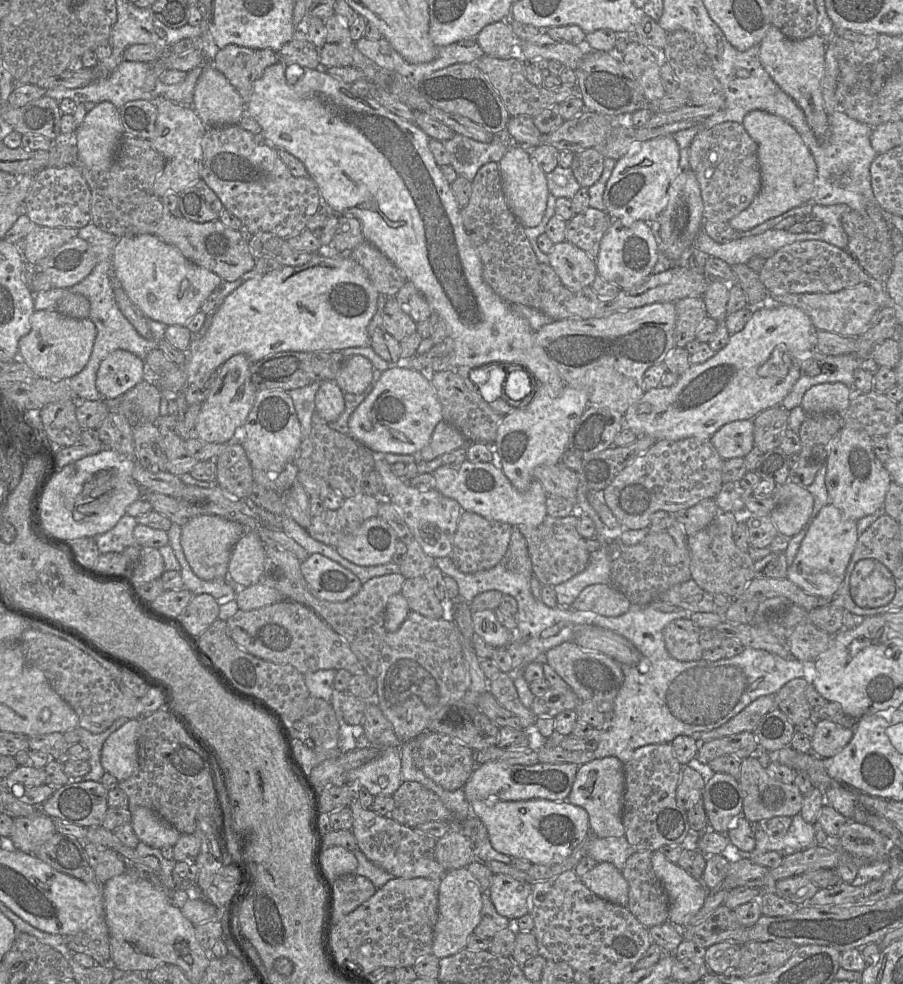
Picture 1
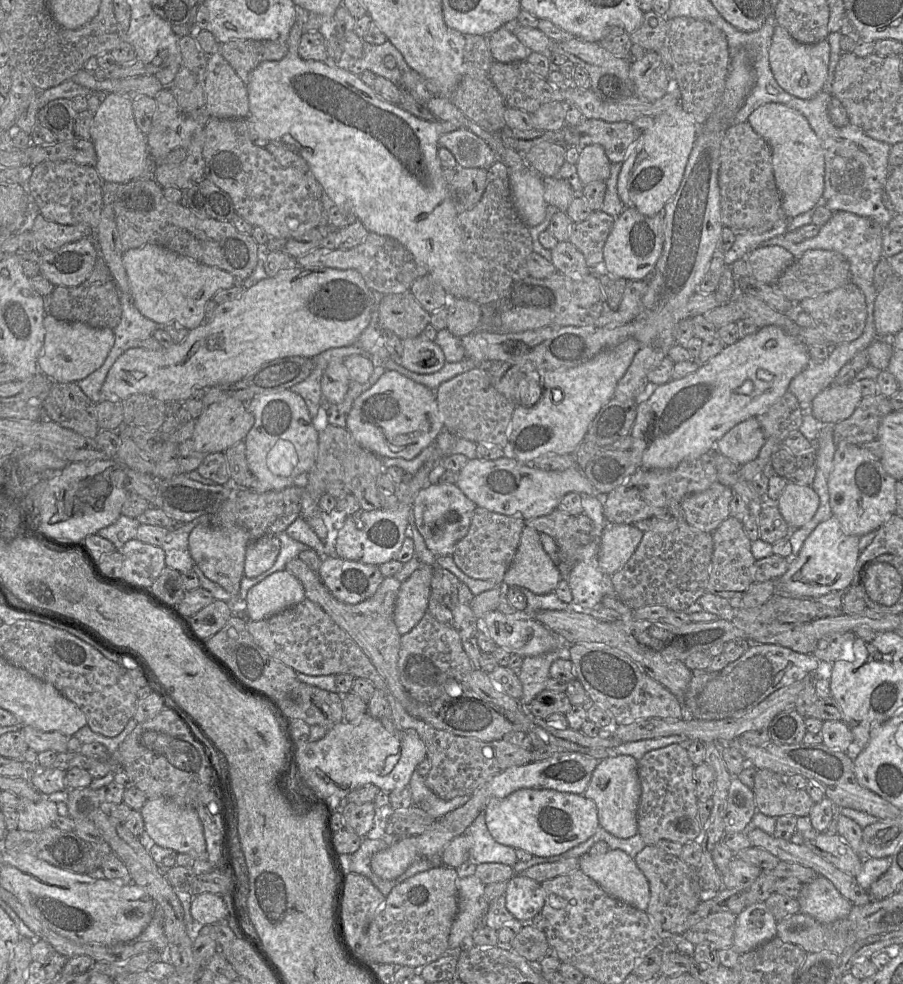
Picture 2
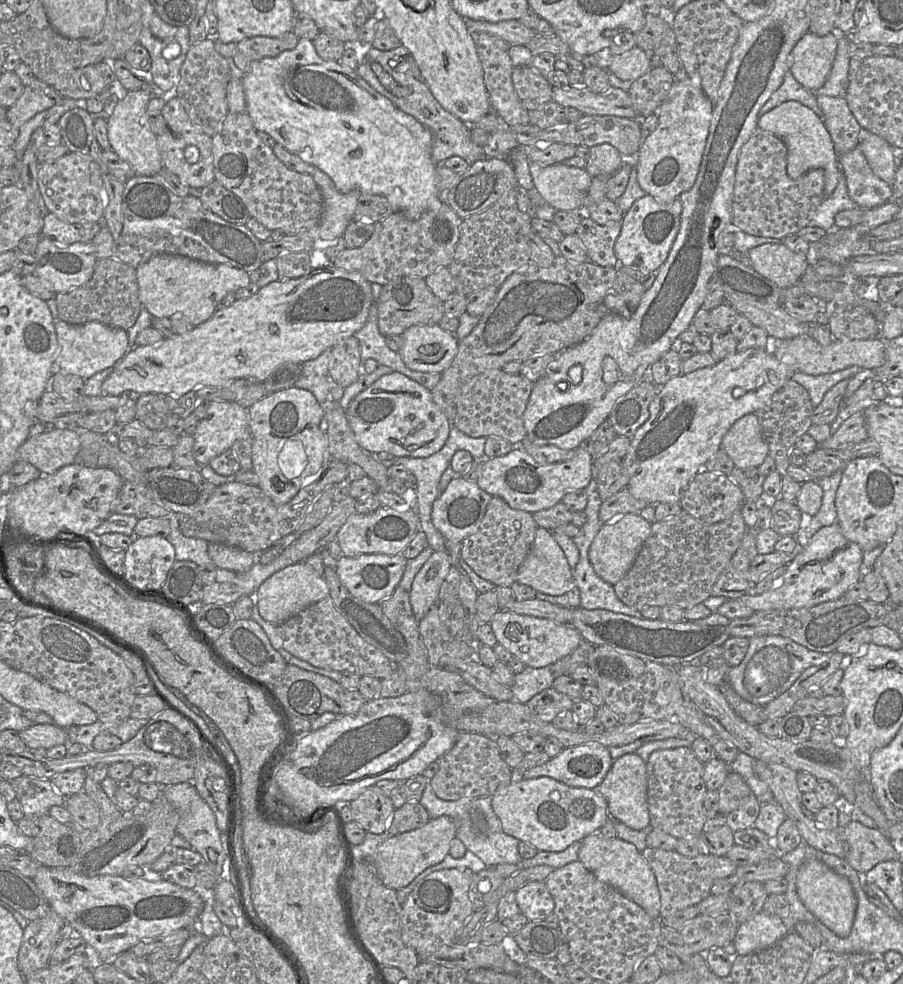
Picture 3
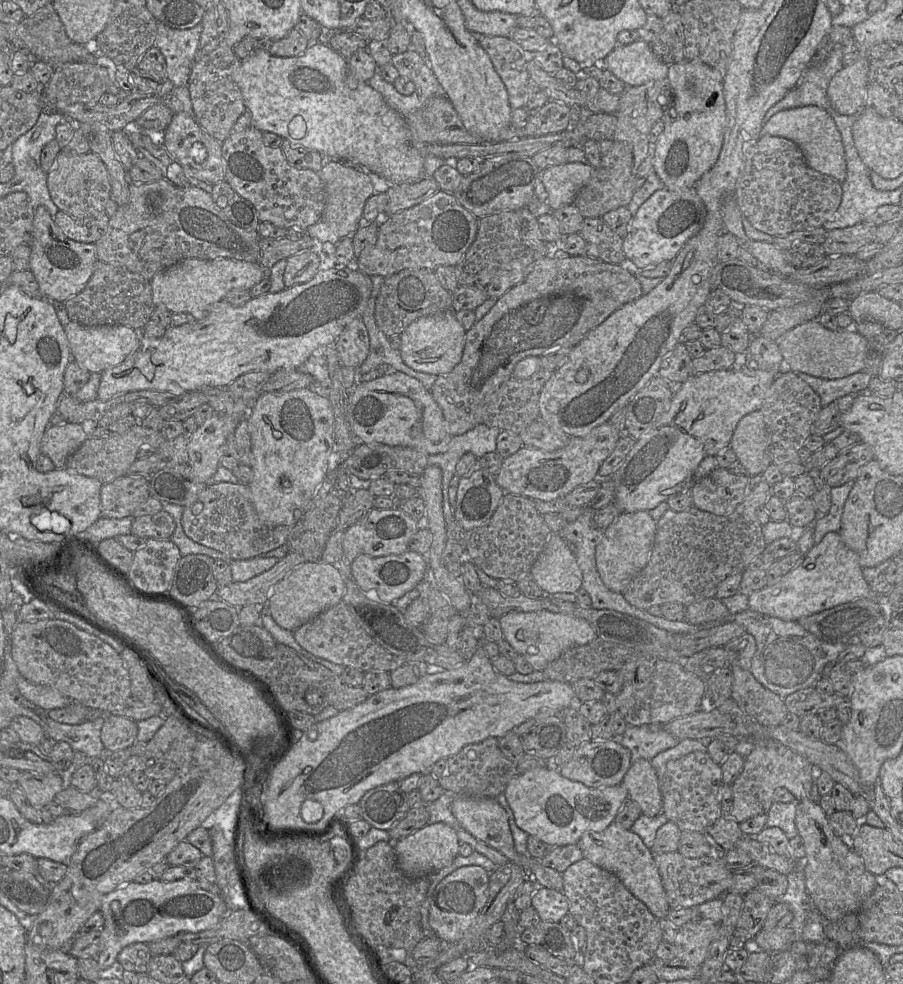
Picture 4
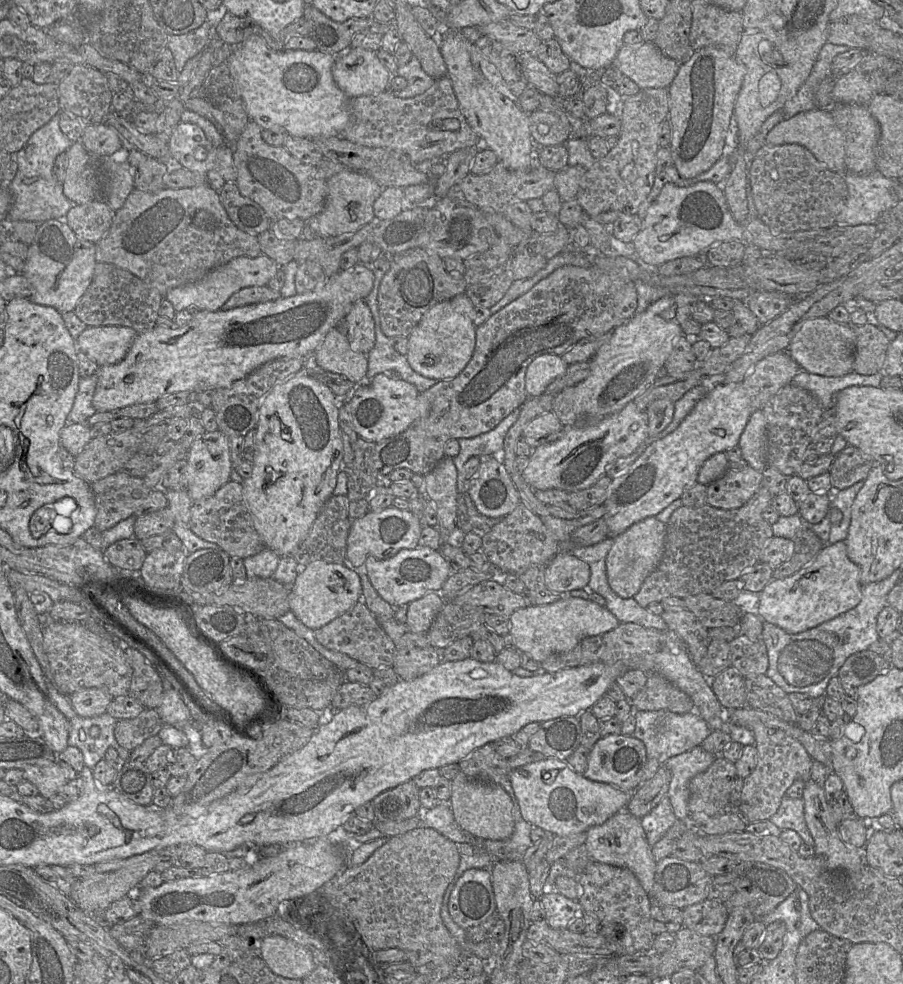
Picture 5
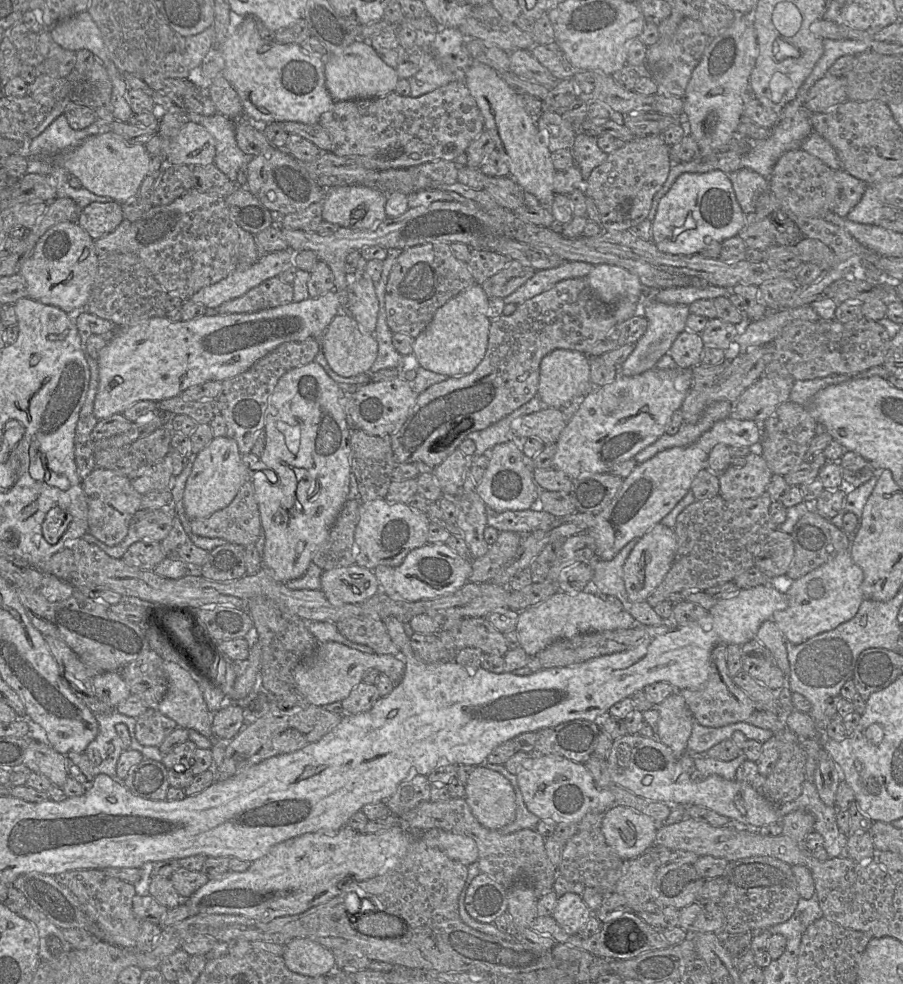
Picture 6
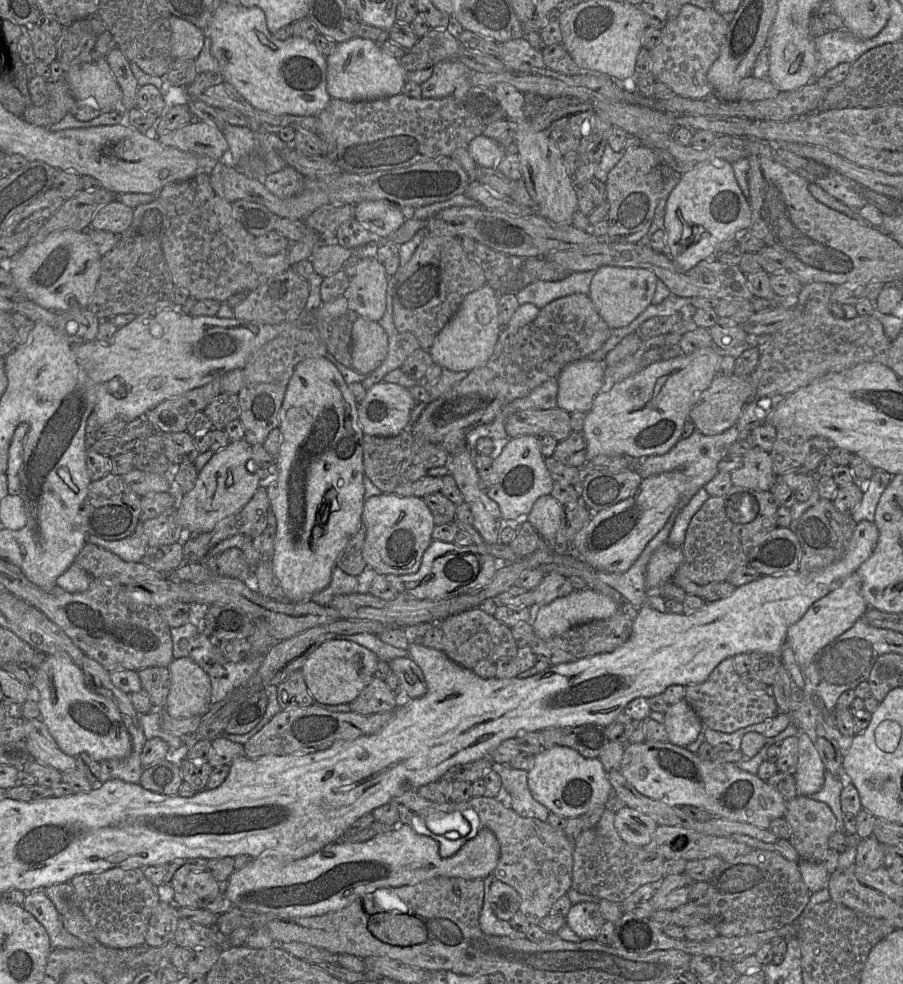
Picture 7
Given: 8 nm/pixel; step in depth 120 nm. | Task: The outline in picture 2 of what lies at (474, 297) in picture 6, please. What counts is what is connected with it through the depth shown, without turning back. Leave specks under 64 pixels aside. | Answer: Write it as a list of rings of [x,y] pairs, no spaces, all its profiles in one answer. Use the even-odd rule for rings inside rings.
[[[417,336],[406,338],[402,342],[400,364],[408,370],[430,374],[439,371],[446,363],[443,350],[434,340]]]

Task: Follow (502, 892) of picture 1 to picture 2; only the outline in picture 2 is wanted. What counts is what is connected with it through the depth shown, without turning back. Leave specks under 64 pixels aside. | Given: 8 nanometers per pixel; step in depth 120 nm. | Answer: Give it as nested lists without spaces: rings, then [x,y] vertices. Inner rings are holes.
[[[515,874],[507,881],[506,908],[520,921],[530,921],[540,914],[545,903],[545,894],[539,882]]]

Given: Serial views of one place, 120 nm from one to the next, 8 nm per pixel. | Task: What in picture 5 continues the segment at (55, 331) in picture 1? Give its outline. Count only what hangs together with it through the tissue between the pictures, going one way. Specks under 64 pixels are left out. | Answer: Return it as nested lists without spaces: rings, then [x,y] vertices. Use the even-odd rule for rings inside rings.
[[[88,326],[76,339],[76,345],[99,366],[113,365],[125,357],[137,335],[131,327]]]

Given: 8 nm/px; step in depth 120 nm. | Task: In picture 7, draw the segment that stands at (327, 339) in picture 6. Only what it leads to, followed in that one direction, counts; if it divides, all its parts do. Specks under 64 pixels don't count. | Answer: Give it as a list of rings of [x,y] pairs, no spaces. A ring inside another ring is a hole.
[[[357,317],[352,325],[352,367],[367,375],[385,359],[388,351],[388,337],[376,321]]]

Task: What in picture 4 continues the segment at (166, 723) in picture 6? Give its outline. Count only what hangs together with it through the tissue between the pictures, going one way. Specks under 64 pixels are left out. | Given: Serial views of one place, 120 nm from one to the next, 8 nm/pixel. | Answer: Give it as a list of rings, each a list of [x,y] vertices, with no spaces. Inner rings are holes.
[[[106,714],[101,729],[101,741],[108,752],[131,747],[137,741],[137,722],[118,715]]]

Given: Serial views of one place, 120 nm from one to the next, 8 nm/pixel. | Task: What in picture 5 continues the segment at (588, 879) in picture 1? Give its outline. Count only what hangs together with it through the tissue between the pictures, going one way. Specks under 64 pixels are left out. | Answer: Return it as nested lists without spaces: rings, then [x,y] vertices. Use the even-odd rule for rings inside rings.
[[[624,809],[611,816],[600,825],[590,827],[586,832],[585,845],[593,861],[631,870],[645,892],[653,900],[656,865],[652,847],[641,825],[641,819]]]

